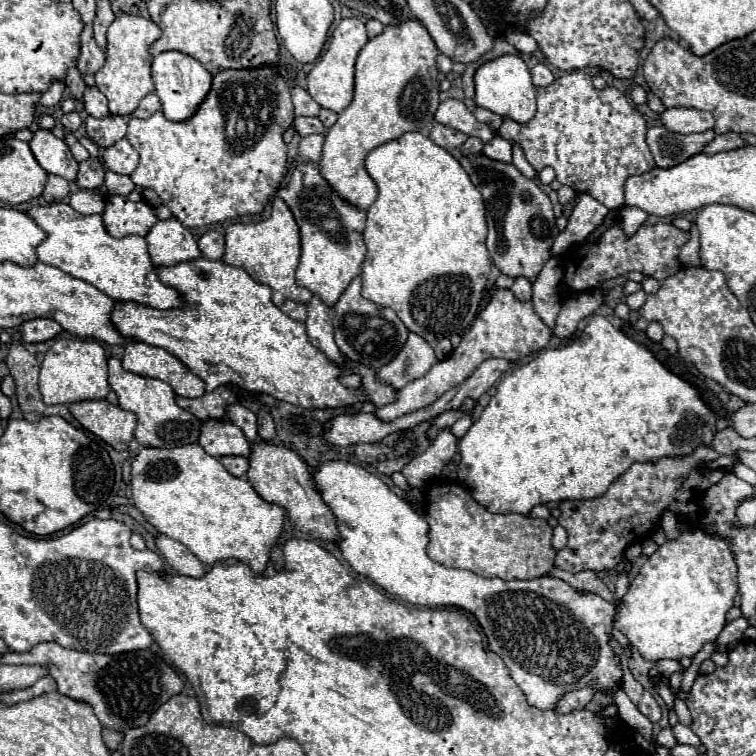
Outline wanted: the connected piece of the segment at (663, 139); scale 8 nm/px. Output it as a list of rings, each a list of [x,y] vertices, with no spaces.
[[[652,126],[646,132],[646,142],[656,160],[656,166],[660,168],[676,166],[684,162],[686,158],[700,154],[704,144],[708,144],[712,138],[714,138],[714,130],[682,136],[682,134],[666,130],[664,126]]]

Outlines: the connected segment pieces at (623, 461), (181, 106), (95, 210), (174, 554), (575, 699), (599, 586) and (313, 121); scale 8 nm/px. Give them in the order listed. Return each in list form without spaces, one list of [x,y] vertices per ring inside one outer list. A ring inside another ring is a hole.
[[[592,316],[584,332],[570,344],[554,350],[544,350],[530,362],[514,368],[496,388],[496,394],[492,396],[490,404],[482,410],[480,418],[468,428],[468,432],[460,438],[458,452],[460,452],[460,464],[458,464],[458,480],[462,482],[464,488],[480,502],[488,512],[494,514],[522,514],[528,516],[530,510],[538,504],[548,504],[548,502],[562,502],[562,500],[584,500],[584,498],[598,498],[602,496],[608,486],[624,474],[634,462],[648,462],[648,460],[658,460],[662,456],[686,456],[694,448],[706,444],[712,444],[712,438],[716,434],[716,414],[700,400],[698,390],[692,388],[688,382],[684,382],[680,376],[672,374],[666,366],[662,366],[644,346],[638,342],[630,340],[626,334],[616,330],[604,316]],[[648,432],[658,434],[660,442],[656,446],[648,446],[644,442],[644,436]]]
[[[162,52],[152,62],[152,80],[156,86],[156,94],[162,102],[162,112],[168,120],[184,122],[196,114],[200,102],[208,96],[212,88],[212,72],[208,72],[196,58],[182,52]]]
[[[78,190],[70,196],[70,206],[80,214],[102,214],[104,198],[92,190]]]
[[[164,534],[156,536],[156,548],[164,556],[166,564],[172,570],[176,570],[178,574],[200,578],[206,572],[206,566],[184,544],[180,544],[180,542],[164,536]]]
[[[594,686],[568,692],[568,694],[564,694],[562,700],[558,702],[556,710],[562,712],[562,714],[568,714],[568,712],[572,712],[572,710],[582,710],[582,708],[592,700],[592,696],[594,696],[596,692],[598,692],[598,690],[596,690]]]
[[[556,568],[556,570],[550,572],[550,576],[568,582],[568,584],[574,586],[576,590],[594,592],[594,594],[600,594],[604,600],[614,602],[614,594],[608,590],[608,586],[606,586],[606,584],[598,578],[598,574],[592,572],[592,570],[584,570],[584,572],[578,572],[578,574],[572,574],[572,572],[566,572],[566,570]]]
[[[296,118],[294,128],[298,134],[308,136],[308,134],[326,134],[324,124],[318,118]]]

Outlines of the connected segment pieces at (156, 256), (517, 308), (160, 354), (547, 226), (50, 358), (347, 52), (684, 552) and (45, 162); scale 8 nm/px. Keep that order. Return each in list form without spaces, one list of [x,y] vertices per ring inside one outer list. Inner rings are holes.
[[[178,218],[158,220],[146,234],[148,254],[156,266],[174,266],[178,262],[200,258],[198,244]]]
[[[498,288],[494,292],[492,300],[488,302],[488,306],[476,316],[474,324],[464,334],[460,346],[452,352],[452,356],[448,356],[446,360],[434,364],[426,376],[408,382],[396,394],[394,402],[390,402],[386,406],[380,406],[374,414],[382,422],[392,422],[392,420],[396,420],[400,416],[416,412],[420,408],[426,408],[436,398],[440,398],[444,392],[448,392],[450,388],[464,382],[484,360],[488,360],[488,358],[524,360],[524,358],[534,354],[534,346],[536,346],[536,352],[546,348],[550,338],[552,338],[552,332],[550,332],[548,326],[544,326],[544,322],[540,322],[540,316],[534,312],[532,302],[518,302],[510,290]]]
[[[130,342],[126,344],[122,366],[124,370],[134,372],[138,376],[168,382],[178,396],[200,398],[206,394],[204,382],[164,348],[150,346],[144,342]]]
[[[468,156],[460,158],[462,168],[468,172],[474,186],[482,192],[486,204],[486,220],[488,220],[488,252],[496,268],[510,278],[528,278],[534,282],[544,266],[544,262],[552,256],[552,244],[558,236],[556,218],[552,210],[550,198],[540,190],[540,186],[522,176],[514,164],[504,164],[490,160],[486,156]]]
[[[56,340],[40,366],[40,392],[46,404],[74,404],[82,400],[102,400],[110,392],[108,364],[104,348],[94,340]]]
[[[344,18],[332,32],[330,44],[322,58],[314,64],[314,68],[308,74],[308,94],[322,106],[334,112],[342,112],[354,96],[354,64],[356,56],[362,50],[362,46],[368,42],[366,26],[360,18]]]
[[[700,528],[686,530],[678,538],[664,542],[640,568],[636,578],[630,582],[628,592],[620,598],[614,612],[614,628],[620,630],[630,644],[642,654],[644,660],[658,662],[662,658],[680,660],[694,656],[706,642],[718,638],[726,626],[726,612],[734,604],[738,592],[736,562],[724,538],[716,538]]]
[[[36,130],[30,142],[30,148],[38,160],[38,164],[48,172],[62,176],[66,180],[76,180],[78,162],[74,160],[72,152],[68,150],[66,142],[56,138],[50,130]]]

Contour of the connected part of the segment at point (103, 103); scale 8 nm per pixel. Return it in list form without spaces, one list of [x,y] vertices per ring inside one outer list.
[[[96,86],[86,88],[86,92],[84,92],[84,110],[94,118],[106,118],[110,114],[108,100]]]

